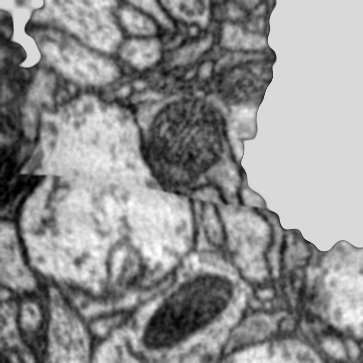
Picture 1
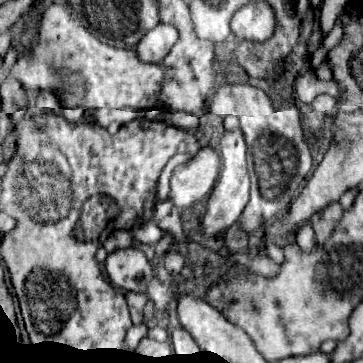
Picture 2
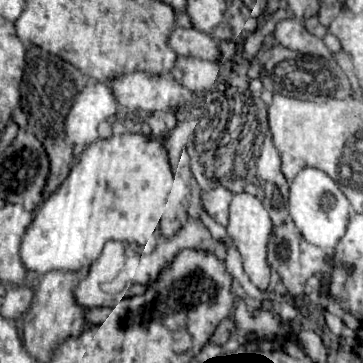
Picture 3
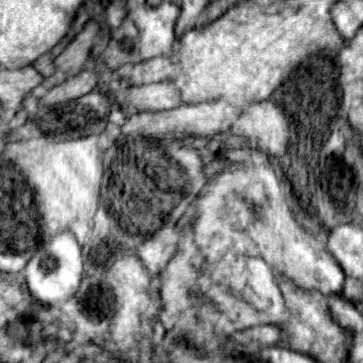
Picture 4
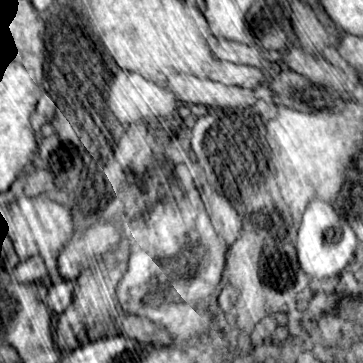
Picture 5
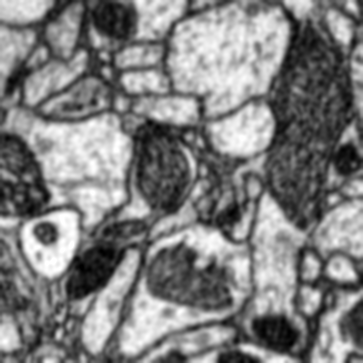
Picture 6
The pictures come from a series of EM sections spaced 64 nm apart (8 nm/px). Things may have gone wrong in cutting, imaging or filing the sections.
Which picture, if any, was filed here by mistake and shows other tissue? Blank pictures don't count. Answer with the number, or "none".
2

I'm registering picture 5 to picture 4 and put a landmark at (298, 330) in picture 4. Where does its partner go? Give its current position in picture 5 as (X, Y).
(99, 316)

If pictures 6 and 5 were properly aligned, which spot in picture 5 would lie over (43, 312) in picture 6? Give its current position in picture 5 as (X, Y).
(318, 309)

